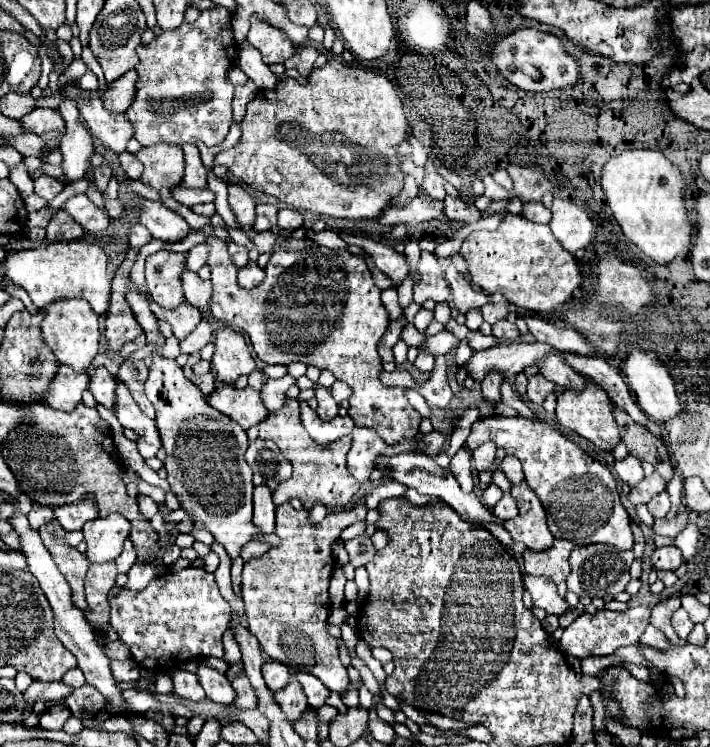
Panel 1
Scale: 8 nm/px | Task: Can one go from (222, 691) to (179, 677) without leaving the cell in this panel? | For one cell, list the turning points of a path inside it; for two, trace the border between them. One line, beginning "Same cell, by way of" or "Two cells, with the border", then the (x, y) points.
Two cells, with the border (196, 665), (195, 673), (198, 682), (204, 689), (206, 698)

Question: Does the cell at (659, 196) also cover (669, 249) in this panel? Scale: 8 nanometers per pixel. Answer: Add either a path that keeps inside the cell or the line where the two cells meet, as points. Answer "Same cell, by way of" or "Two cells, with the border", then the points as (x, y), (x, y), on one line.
Same cell, by way of (662, 223)

